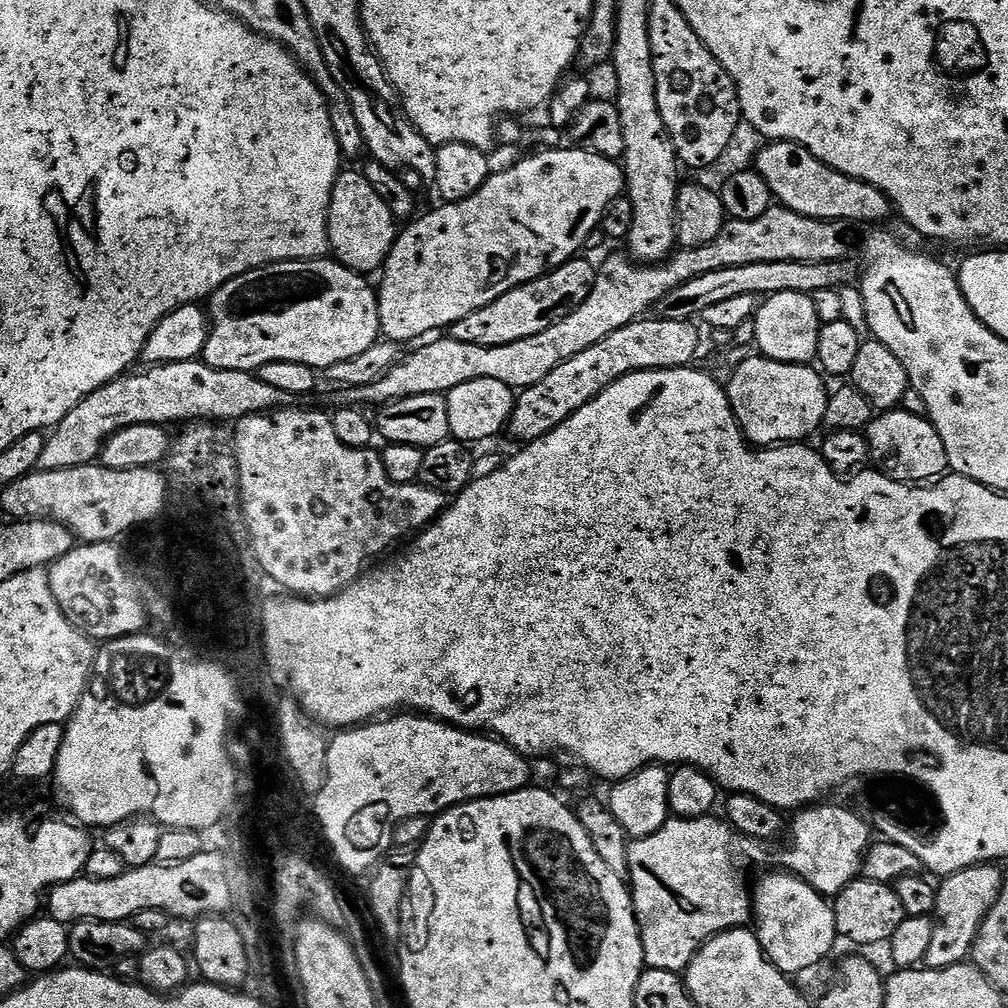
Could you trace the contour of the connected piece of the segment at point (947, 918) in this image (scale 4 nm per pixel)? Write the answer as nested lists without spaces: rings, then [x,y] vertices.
[[[995,863],[975,864],[966,870],[958,870],[953,876],[945,876],[936,889],[936,909],[934,911],[934,934],[924,959],[929,968],[949,968],[963,964],[971,957],[972,943],[988,911],[996,905],[1000,889],[1006,880]]]

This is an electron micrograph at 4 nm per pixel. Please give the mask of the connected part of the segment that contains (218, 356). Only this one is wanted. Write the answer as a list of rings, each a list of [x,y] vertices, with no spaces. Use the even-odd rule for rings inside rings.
[[[321,258],[319,260],[283,260],[277,264],[268,264],[265,268],[253,268],[245,276],[234,278],[226,282],[210,297],[206,304],[206,311],[210,317],[208,329],[208,341],[202,353],[204,363],[218,370],[238,370],[239,372],[256,372],[262,366],[270,362],[302,362],[306,366],[317,370],[326,370],[338,362],[346,362],[357,354],[370,350],[381,339],[380,330],[380,301],[375,287],[367,284],[361,273],[350,270],[345,264],[337,262],[332,258]]]

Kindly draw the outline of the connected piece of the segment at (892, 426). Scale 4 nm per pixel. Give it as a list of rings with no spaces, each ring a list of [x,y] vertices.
[[[903,410],[886,412],[873,419],[866,429],[866,435],[872,451],[872,464],[891,480],[932,482],[949,471],[946,446],[942,446],[938,430],[925,417]]]

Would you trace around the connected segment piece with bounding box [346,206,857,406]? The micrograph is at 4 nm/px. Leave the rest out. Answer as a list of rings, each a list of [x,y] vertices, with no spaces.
[[[773,206],[762,214],[762,218],[729,219],[714,242],[706,242],[706,246],[697,248],[680,248],[658,264],[642,264],[628,254],[608,256],[604,261],[599,261],[590,298],[586,298],[578,310],[562,318],[562,322],[554,322],[550,330],[542,330],[542,334],[534,334],[534,338],[522,338],[522,342],[510,342],[506,346],[474,346],[470,342],[458,342],[451,338],[436,340],[409,356],[407,353],[385,376],[378,378],[378,382],[347,389],[347,403],[352,406],[383,406],[394,400],[422,394],[439,396],[462,386],[462,382],[478,378],[494,378],[494,382],[502,382],[513,390],[529,388],[534,386],[534,382],[542,382],[550,370],[558,370],[562,362],[574,358],[574,354],[590,350],[594,342],[610,338],[614,330],[622,330],[622,326],[651,313],[656,303],[670,294],[670,290],[678,290],[678,286],[690,282],[690,278],[710,274],[710,270],[750,266],[754,262],[813,264],[847,260],[853,255],[855,231],[857,229],[847,220],[806,218],[789,208]]]

